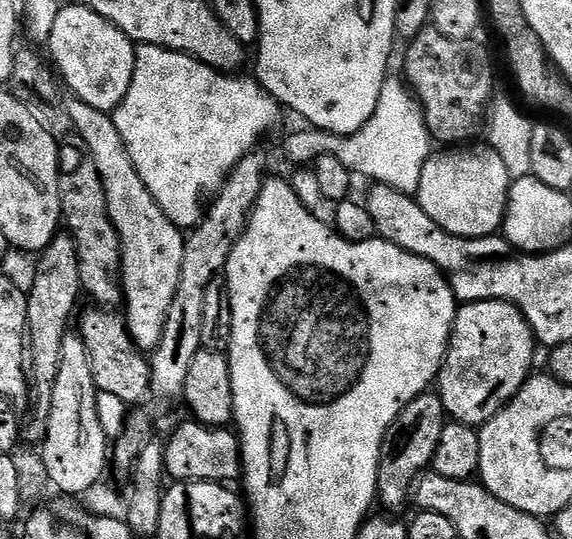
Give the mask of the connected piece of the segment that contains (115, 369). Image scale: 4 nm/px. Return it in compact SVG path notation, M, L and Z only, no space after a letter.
M90 307L83 315L82 322L76 325L76 332L88 351L88 359L94 372L94 386L98 388L99 393L116 395L116 399L120 399L128 407L142 407L147 404L146 400L151 400L150 362L147 354L139 349L138 344L132 339L126 326L126 318L121 312L111 311L106 307Z

